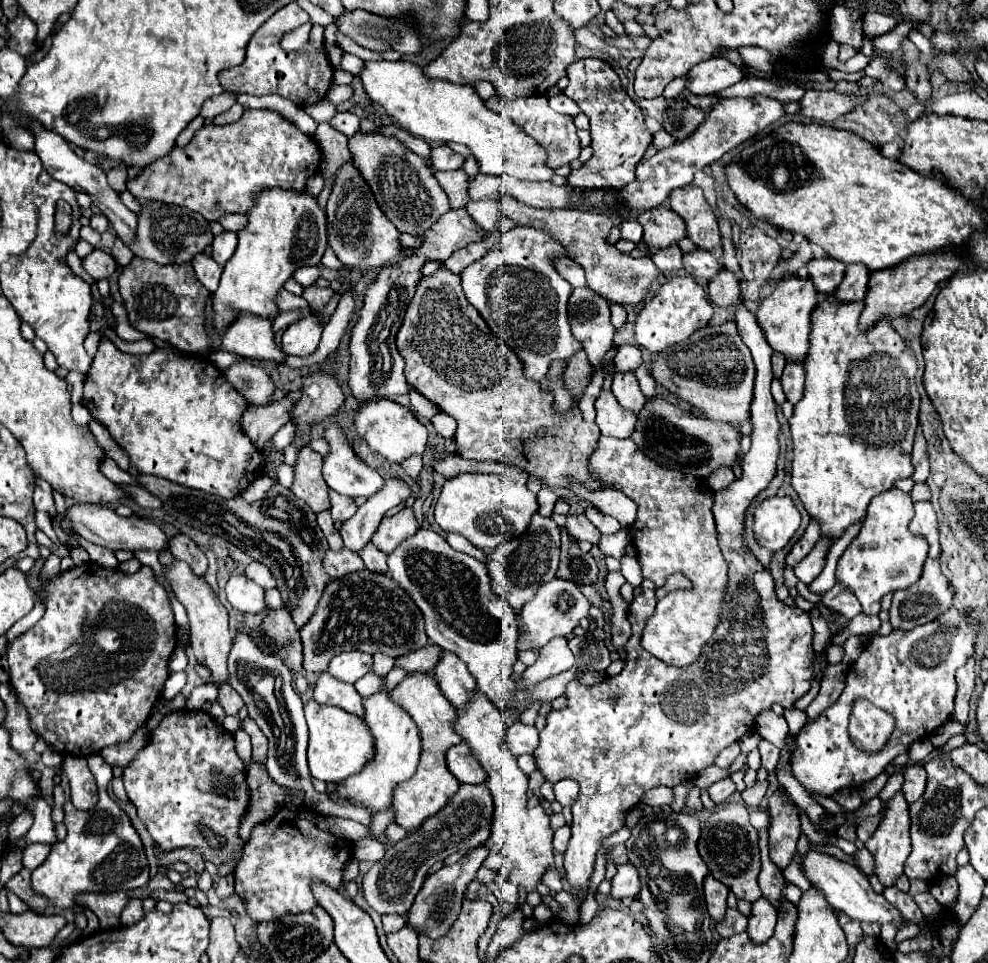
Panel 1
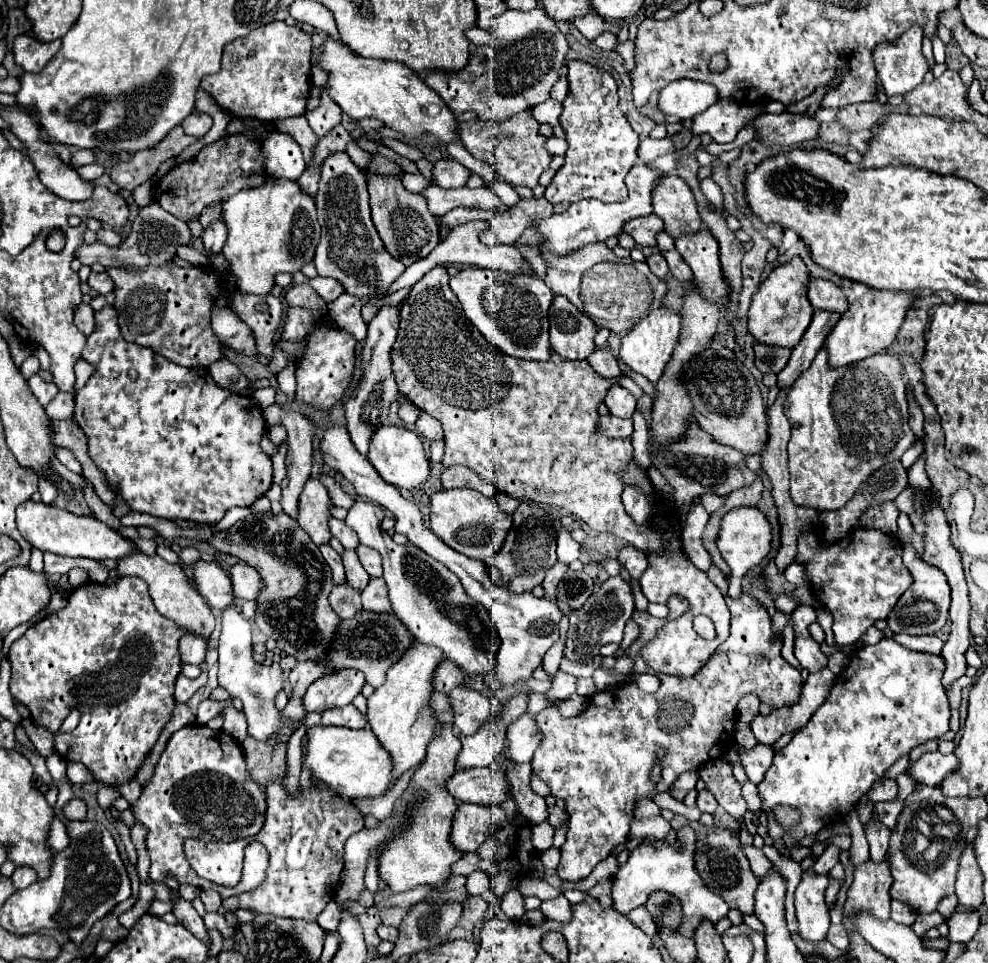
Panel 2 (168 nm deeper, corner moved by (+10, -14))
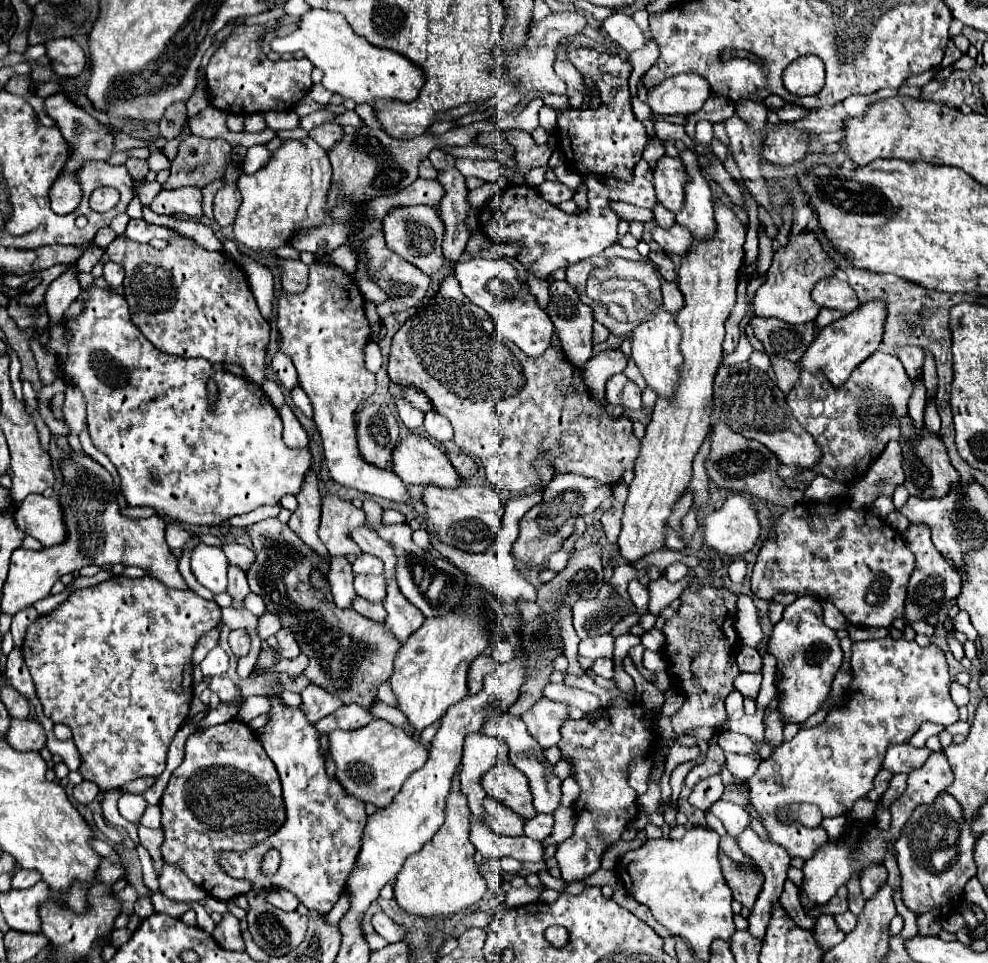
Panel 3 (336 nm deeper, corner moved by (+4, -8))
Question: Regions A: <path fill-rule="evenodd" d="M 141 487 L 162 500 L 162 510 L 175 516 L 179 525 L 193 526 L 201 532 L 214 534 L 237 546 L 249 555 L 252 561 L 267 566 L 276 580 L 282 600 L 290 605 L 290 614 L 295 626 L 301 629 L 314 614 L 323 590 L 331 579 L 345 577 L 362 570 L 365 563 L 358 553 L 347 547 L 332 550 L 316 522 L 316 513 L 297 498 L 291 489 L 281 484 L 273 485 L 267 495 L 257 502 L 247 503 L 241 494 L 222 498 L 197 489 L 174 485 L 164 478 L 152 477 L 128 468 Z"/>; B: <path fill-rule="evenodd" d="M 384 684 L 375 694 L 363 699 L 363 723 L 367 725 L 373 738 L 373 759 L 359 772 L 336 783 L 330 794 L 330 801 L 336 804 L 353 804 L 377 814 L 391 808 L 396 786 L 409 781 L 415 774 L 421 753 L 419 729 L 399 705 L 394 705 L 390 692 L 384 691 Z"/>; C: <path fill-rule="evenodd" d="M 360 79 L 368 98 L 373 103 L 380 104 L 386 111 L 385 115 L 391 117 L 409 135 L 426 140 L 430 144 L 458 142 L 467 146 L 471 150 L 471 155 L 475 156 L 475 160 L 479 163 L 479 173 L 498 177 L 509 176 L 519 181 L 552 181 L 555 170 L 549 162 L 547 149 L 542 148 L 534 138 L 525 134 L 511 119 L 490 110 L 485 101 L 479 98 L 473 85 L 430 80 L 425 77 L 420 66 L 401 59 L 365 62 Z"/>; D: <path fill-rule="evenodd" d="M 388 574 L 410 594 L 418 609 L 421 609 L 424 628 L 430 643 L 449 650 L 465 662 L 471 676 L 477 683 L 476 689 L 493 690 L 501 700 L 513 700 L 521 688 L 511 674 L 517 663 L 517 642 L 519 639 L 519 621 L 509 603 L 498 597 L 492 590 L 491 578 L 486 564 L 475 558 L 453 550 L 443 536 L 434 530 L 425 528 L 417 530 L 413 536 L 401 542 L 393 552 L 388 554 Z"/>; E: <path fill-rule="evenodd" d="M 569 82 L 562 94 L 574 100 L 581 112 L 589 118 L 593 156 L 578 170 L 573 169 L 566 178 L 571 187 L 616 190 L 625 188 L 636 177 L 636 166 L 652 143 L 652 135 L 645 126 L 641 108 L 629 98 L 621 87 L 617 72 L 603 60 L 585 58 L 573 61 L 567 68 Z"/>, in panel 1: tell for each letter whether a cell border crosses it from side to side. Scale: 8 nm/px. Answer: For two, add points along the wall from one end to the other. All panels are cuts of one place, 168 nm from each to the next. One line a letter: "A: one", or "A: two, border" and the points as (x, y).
A: two, border (329, 547), (322, 558), (321, 564), (331, 578)
B: one
C: one
D: one
E: one

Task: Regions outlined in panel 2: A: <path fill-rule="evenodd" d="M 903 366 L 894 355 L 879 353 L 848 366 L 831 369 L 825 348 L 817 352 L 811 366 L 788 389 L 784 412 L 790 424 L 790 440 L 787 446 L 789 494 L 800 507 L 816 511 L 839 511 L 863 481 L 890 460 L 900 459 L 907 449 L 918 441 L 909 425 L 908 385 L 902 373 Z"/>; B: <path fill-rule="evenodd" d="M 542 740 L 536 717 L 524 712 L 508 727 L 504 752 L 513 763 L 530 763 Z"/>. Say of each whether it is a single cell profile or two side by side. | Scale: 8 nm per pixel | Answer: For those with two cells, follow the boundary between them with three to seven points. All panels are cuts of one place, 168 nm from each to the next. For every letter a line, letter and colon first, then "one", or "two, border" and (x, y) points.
A: one
B: one

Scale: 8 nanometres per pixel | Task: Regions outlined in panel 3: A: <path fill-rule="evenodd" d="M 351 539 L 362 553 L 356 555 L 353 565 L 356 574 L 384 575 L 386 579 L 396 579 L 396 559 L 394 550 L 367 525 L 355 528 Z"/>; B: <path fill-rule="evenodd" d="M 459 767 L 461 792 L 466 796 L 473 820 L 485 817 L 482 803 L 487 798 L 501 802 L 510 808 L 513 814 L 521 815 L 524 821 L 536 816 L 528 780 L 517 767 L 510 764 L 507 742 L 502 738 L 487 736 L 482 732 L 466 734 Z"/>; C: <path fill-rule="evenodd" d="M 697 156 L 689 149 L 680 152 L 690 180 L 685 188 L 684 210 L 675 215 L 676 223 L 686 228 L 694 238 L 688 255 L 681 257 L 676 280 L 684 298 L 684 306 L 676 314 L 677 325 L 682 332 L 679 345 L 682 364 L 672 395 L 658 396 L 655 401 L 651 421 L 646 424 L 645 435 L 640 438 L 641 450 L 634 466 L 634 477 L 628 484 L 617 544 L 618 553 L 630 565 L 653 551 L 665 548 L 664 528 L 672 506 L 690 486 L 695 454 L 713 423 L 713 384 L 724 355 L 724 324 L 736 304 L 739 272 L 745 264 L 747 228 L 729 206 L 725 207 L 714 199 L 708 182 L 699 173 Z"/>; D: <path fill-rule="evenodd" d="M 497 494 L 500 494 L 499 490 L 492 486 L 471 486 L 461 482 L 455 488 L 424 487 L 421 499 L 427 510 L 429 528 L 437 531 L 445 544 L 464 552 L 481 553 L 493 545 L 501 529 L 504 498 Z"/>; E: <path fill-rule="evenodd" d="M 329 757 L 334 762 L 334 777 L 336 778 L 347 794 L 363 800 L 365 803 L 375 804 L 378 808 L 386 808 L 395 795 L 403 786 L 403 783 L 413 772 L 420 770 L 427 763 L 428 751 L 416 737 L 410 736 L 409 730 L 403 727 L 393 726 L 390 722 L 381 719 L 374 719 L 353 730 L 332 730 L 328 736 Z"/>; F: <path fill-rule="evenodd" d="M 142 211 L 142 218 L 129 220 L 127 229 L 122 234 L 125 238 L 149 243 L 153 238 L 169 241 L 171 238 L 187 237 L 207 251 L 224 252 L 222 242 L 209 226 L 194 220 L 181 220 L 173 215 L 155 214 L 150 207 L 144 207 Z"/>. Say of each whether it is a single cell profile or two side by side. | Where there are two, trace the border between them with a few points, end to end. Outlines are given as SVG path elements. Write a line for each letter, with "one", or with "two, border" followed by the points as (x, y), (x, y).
A: two, border (362, 551), (372, 553), (381, 560), (384, 574)
B: two, border (509, 763), (495, 763), (480, 778), (480, 786), (487, 797)
C: two, border (714, 199), (715, 234), (710, 240), (694, 241)
D: one
E: one
F: two, border (142, 216), (149, 223), (168, 225), (176, 229), (182, 236)

